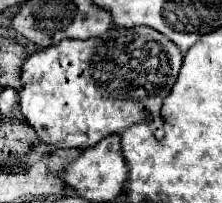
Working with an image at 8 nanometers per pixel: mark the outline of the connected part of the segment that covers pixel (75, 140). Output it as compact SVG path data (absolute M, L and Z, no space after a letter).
M98 37L86 41L64 39L26 57L20 75L20 111L42 143L86 149L108 135L120 135L138 121L142 123L142 103L134 103L134 99L114 99L114 95L106 95L106 91L98 87L98 79L94 79L94 51L98 51L98 47L102 47L102 39Z

